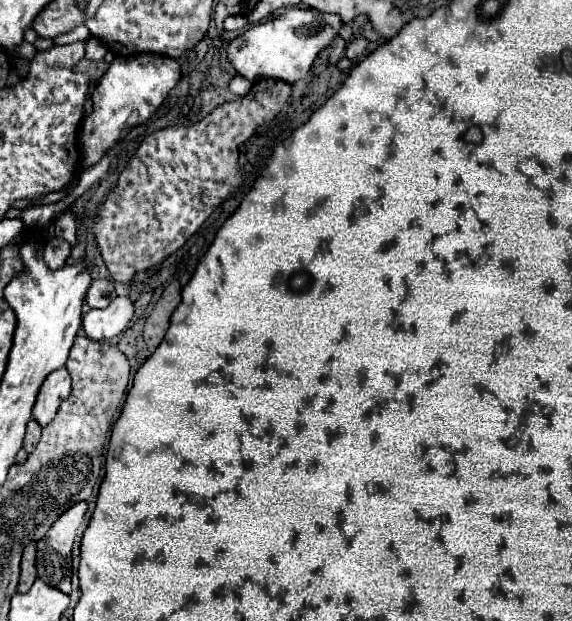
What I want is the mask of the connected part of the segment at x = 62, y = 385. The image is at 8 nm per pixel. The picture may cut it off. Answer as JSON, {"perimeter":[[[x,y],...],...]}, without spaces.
{"perimeter":[[[60,367],[58,371],[52,371],[44,379],[44,383],[38,391],[38,399],[34,403],[34,411],[32,411],[32,417],[42,427],[48,425],[54,419],[60,403],[70,395],[70,383],[72,383],[72,377],[70,377],[66,367]]]}

